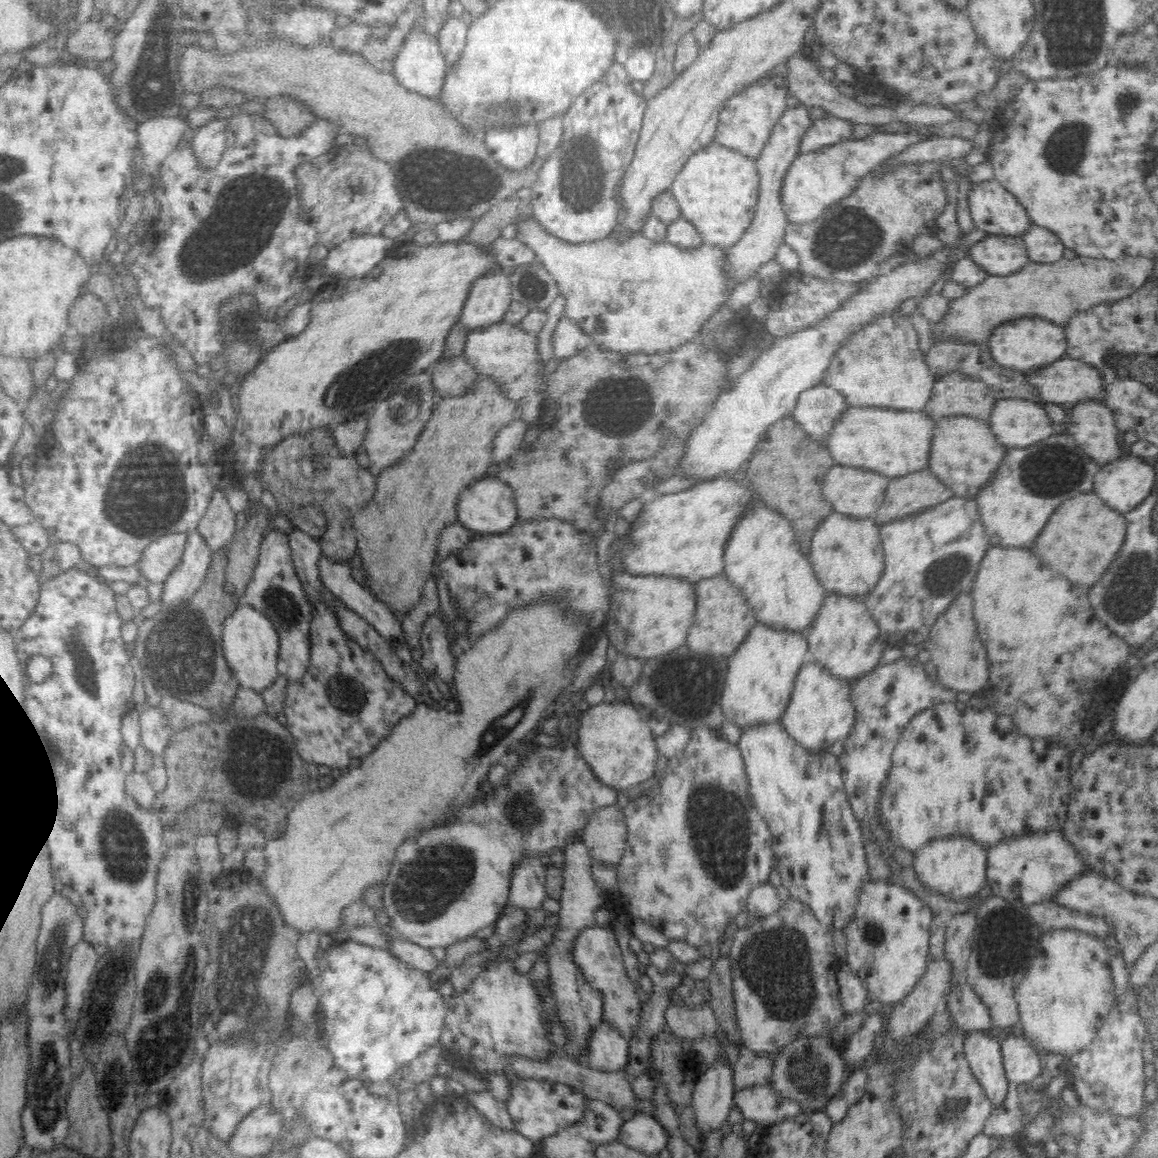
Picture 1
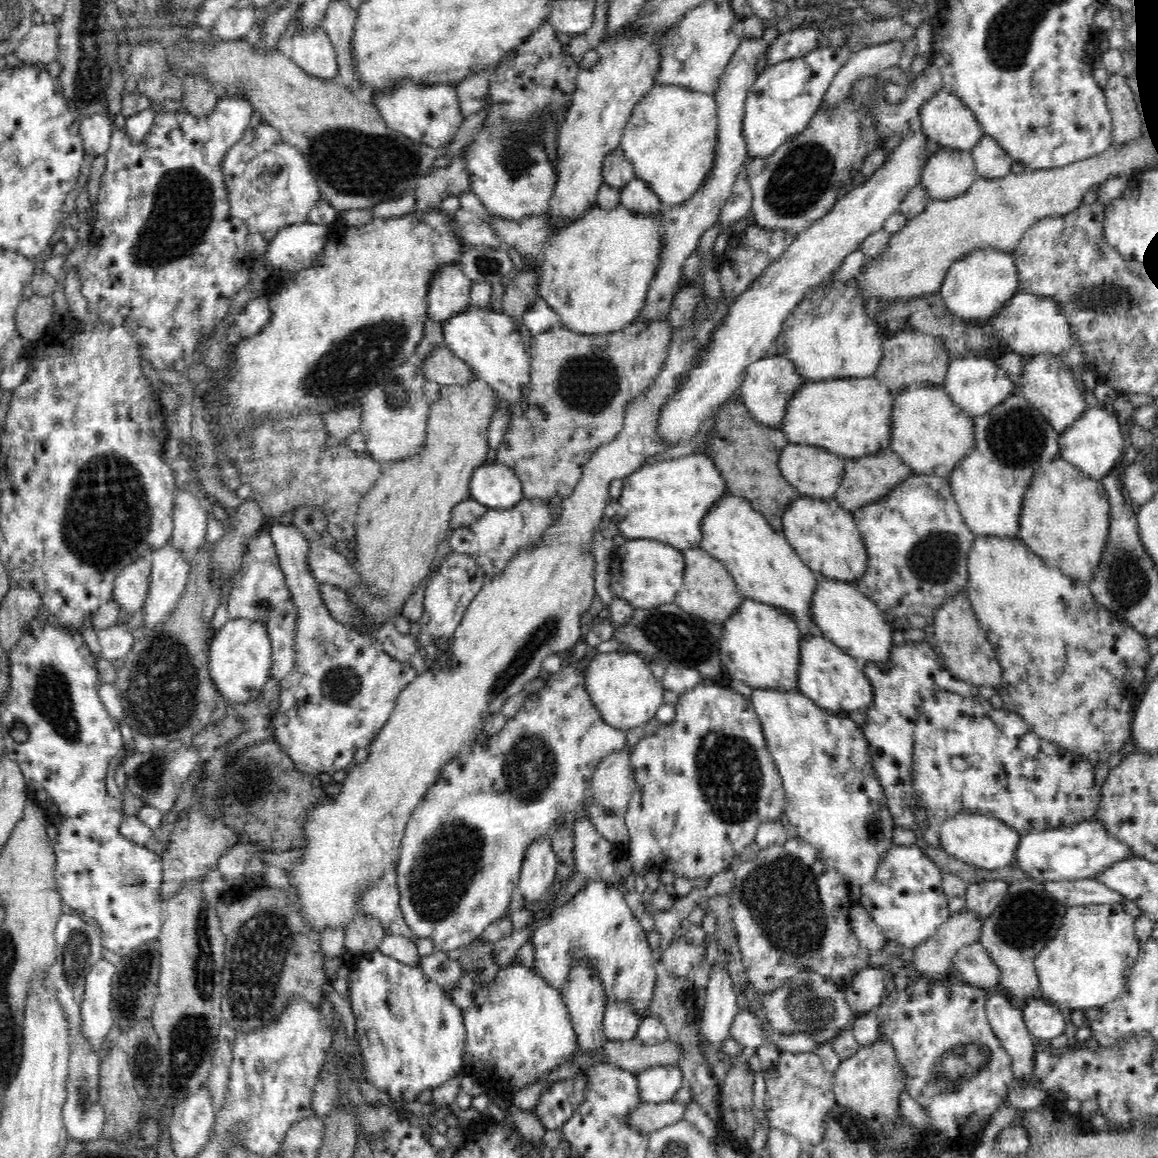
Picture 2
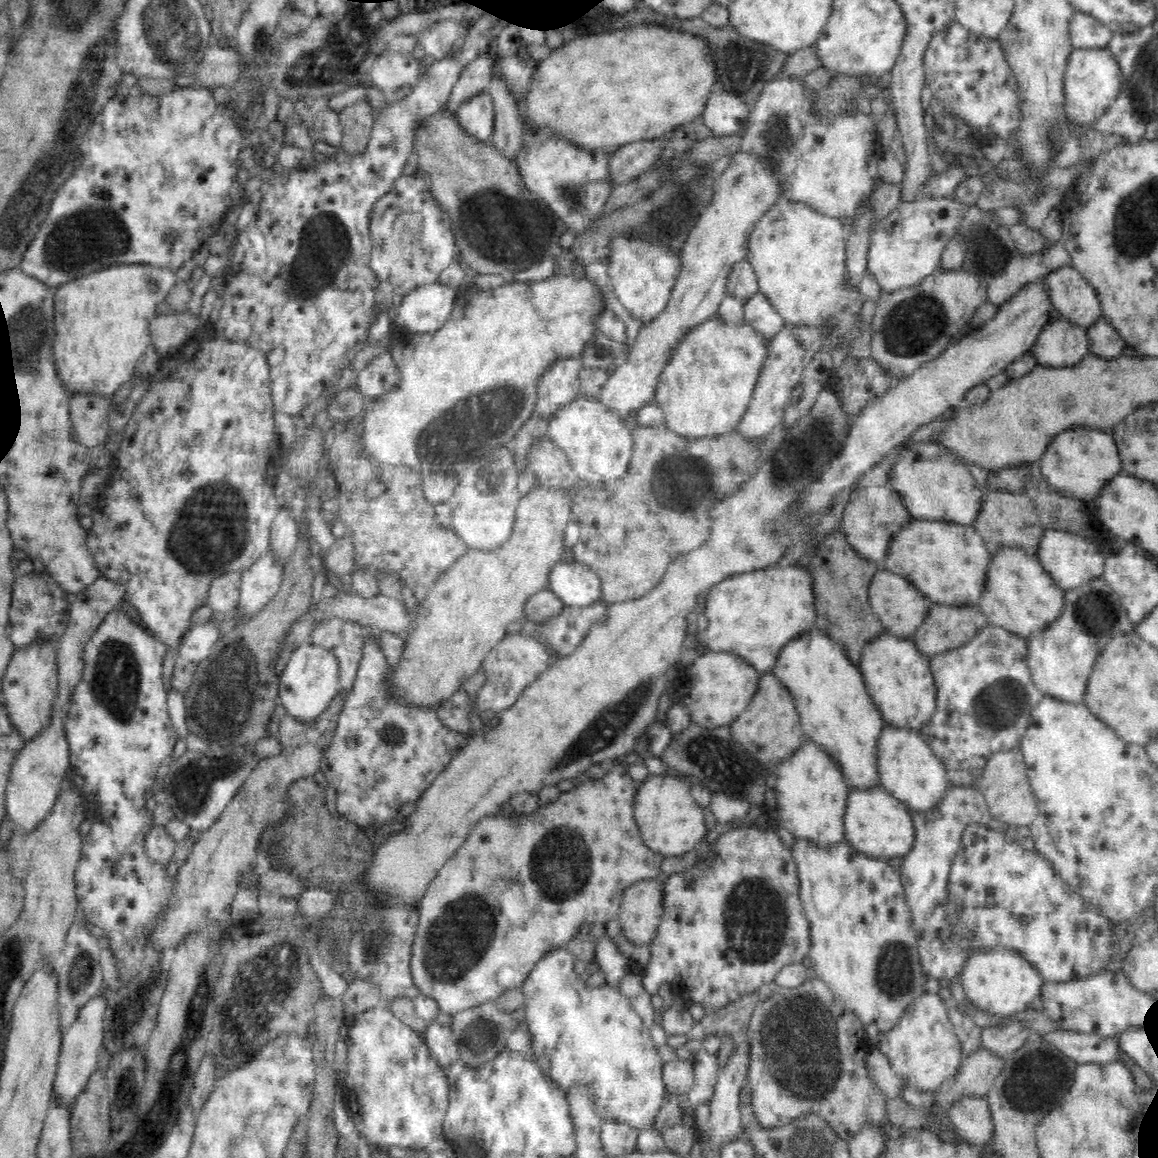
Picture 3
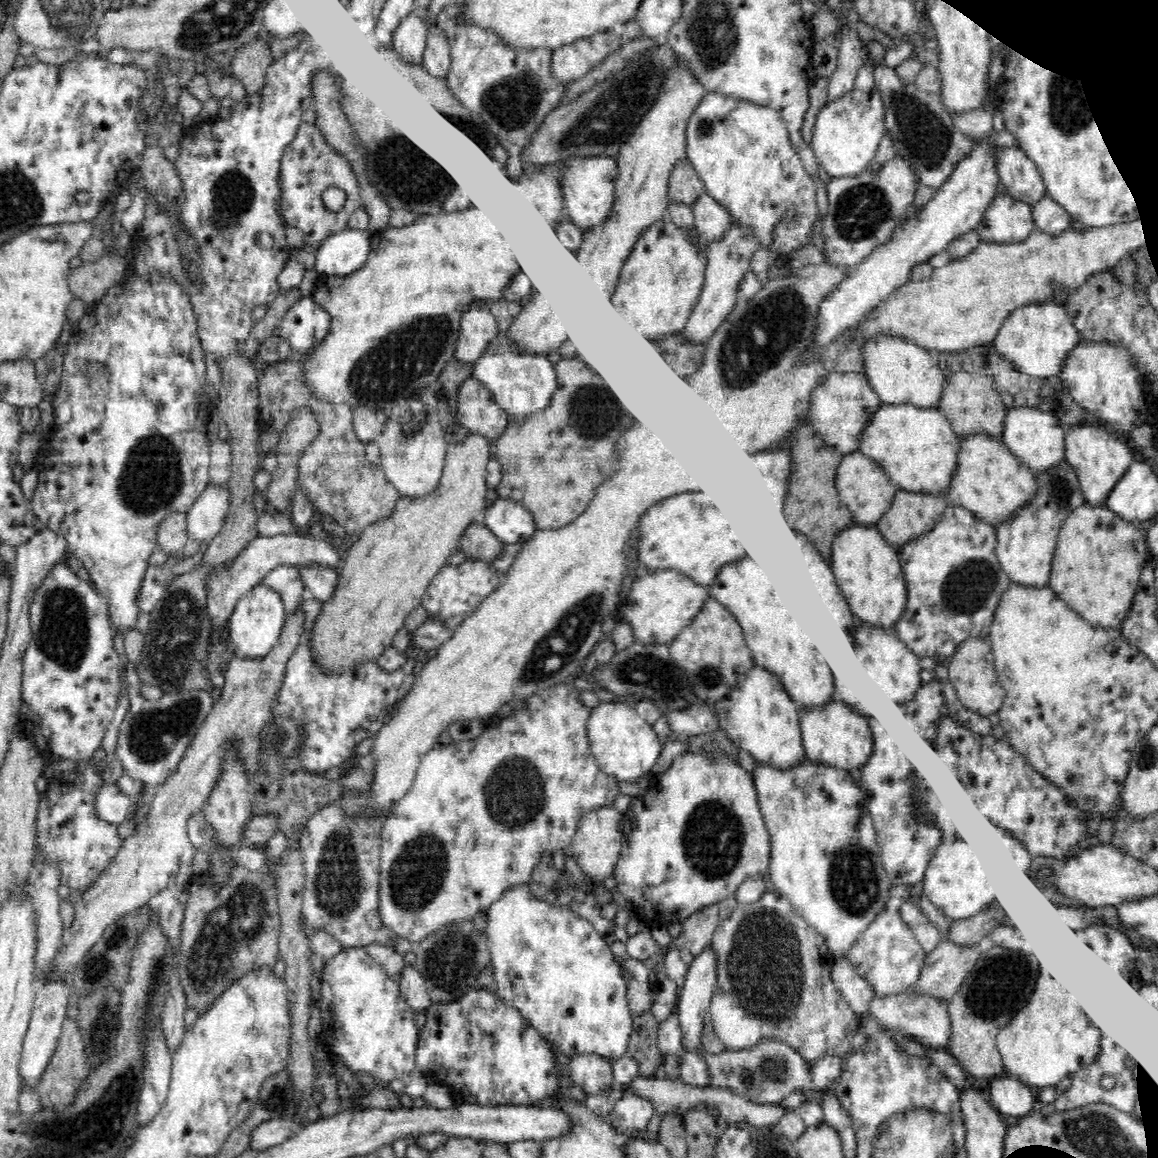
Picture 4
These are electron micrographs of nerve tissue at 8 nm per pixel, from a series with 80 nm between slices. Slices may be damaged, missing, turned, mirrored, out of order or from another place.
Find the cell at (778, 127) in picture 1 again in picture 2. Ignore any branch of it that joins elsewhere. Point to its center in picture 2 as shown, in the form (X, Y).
(683, 226)

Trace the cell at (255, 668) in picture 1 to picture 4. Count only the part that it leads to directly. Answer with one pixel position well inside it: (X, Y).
(258, 619)

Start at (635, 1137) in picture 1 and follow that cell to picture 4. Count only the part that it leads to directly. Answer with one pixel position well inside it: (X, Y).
(632, 1111)

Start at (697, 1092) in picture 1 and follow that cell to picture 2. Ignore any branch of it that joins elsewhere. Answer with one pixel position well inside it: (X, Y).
(721, 1007)

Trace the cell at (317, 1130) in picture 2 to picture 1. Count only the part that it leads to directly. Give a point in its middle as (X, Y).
(258, 1132)

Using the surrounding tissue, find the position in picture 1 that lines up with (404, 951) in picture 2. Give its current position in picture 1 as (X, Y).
(384, 940)

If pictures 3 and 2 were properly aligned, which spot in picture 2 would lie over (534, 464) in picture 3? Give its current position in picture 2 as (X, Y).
(440, 377)

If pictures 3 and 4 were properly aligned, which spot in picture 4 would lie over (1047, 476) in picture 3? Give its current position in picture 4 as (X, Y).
(1002, 353)

